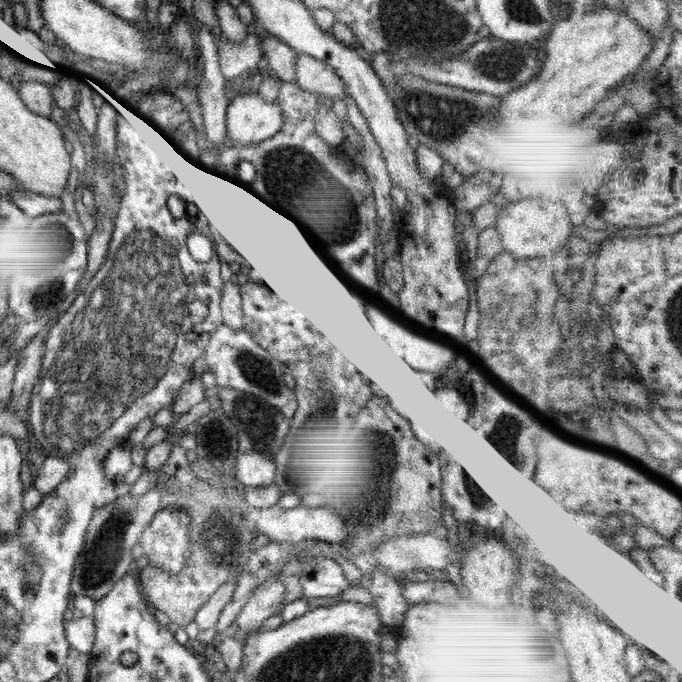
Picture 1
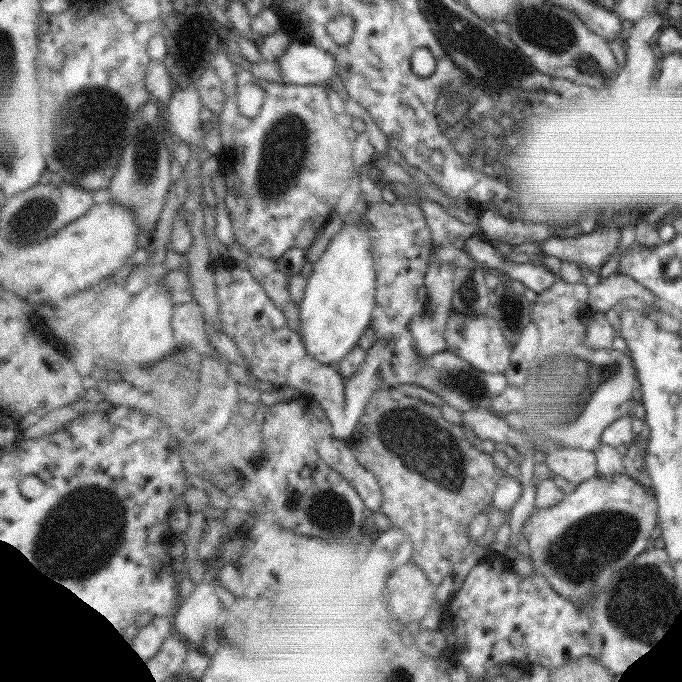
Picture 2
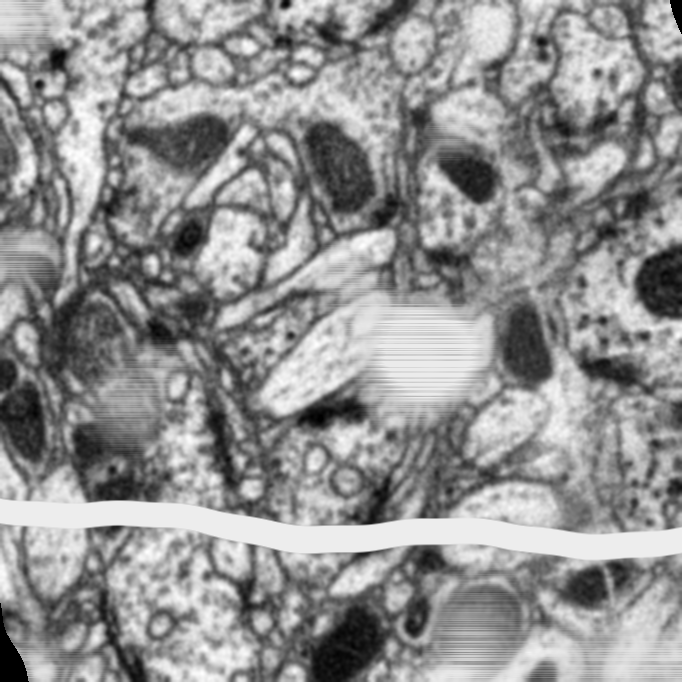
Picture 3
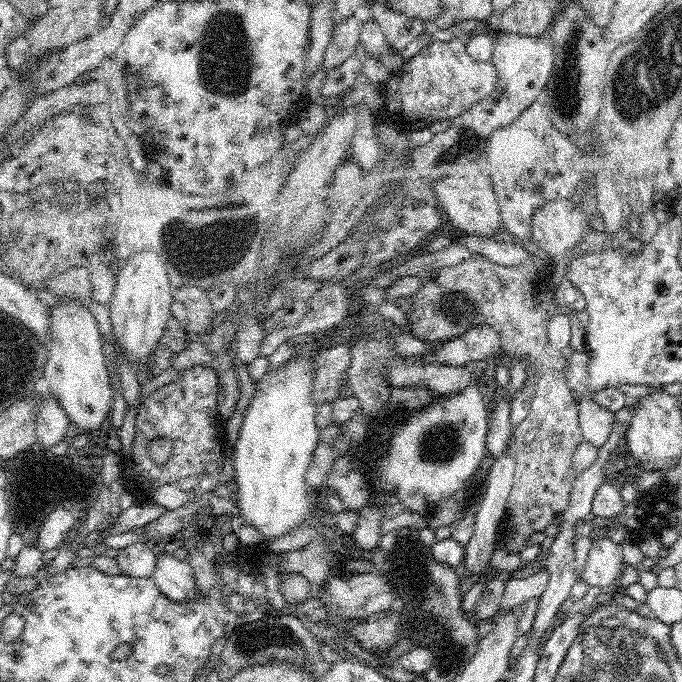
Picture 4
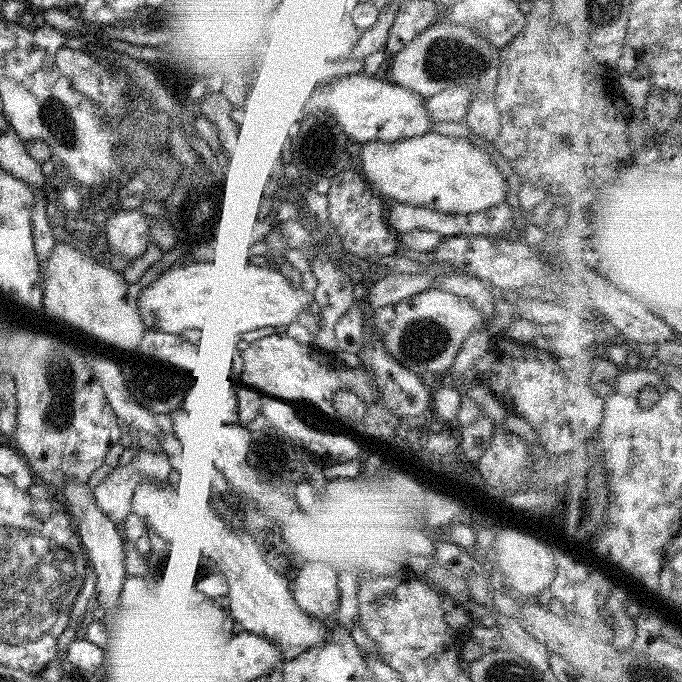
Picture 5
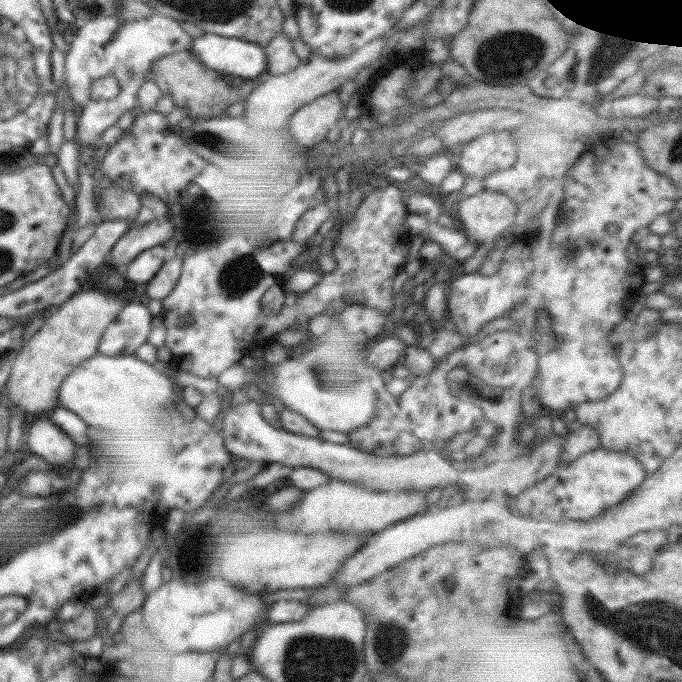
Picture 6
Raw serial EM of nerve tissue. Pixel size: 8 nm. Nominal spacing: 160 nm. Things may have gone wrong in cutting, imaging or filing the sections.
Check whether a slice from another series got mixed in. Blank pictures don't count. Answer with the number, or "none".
none

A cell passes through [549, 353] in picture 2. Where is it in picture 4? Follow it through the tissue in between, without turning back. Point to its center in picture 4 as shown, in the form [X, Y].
[514, 303]

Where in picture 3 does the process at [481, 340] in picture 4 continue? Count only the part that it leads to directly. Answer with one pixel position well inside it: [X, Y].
[300, 244]

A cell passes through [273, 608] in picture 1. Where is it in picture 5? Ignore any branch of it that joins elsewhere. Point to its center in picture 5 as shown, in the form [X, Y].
[315, 587]

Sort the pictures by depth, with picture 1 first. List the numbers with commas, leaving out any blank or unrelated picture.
1, 2, 3, 4, 5, 6

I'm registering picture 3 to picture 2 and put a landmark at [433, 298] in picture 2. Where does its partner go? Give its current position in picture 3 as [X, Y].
[244, 305]

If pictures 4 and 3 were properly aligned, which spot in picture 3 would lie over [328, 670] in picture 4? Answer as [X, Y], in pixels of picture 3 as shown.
[83, 413]

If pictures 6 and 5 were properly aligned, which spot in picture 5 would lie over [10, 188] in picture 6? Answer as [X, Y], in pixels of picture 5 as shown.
[55, 462]

